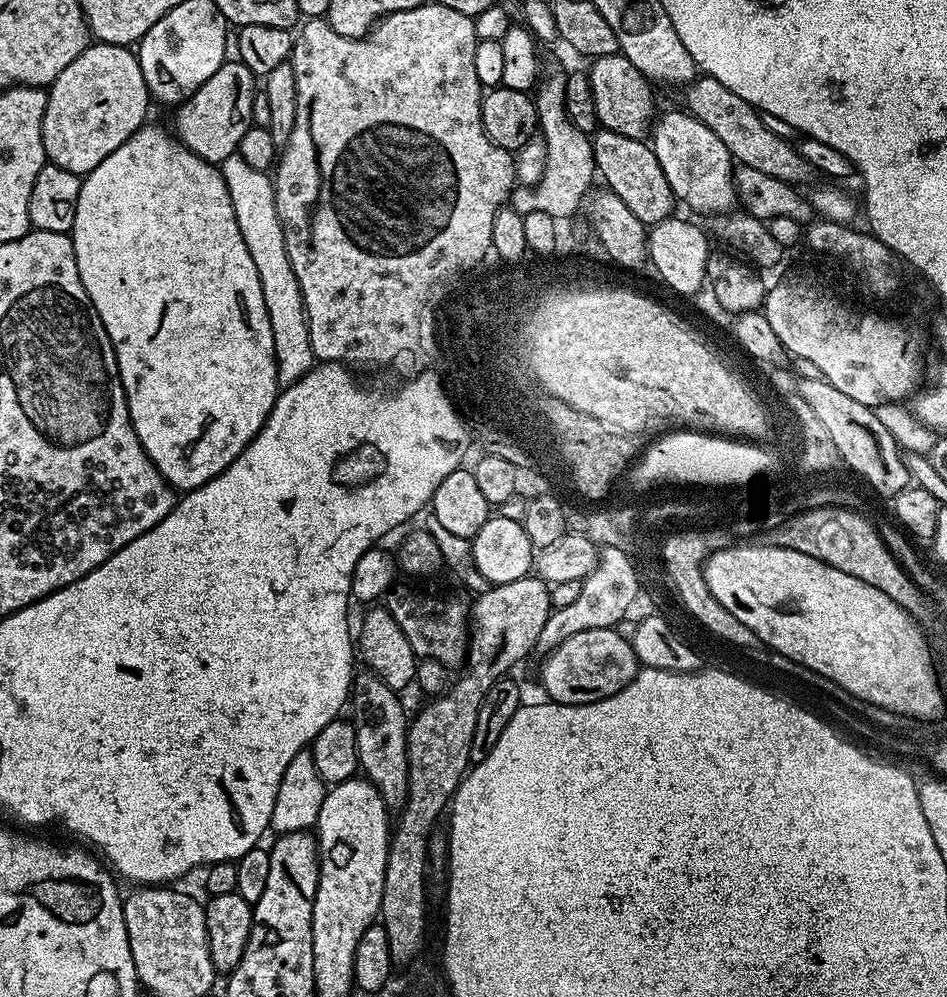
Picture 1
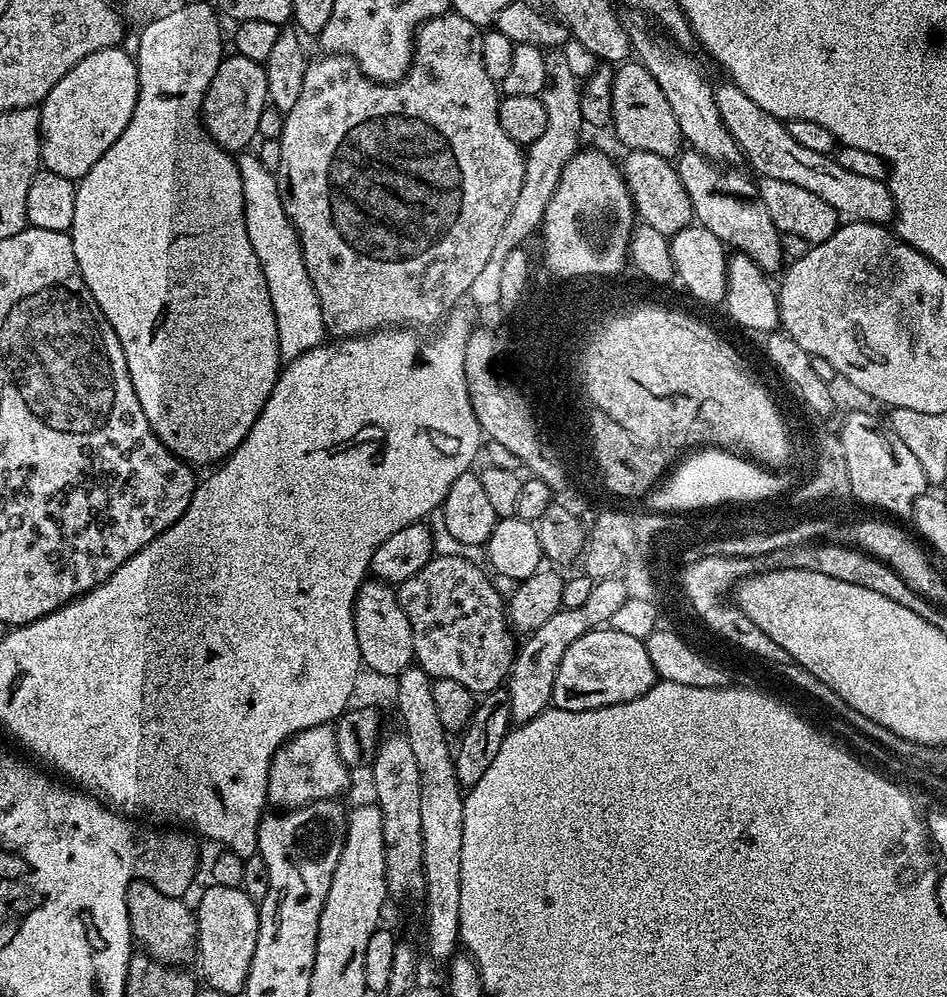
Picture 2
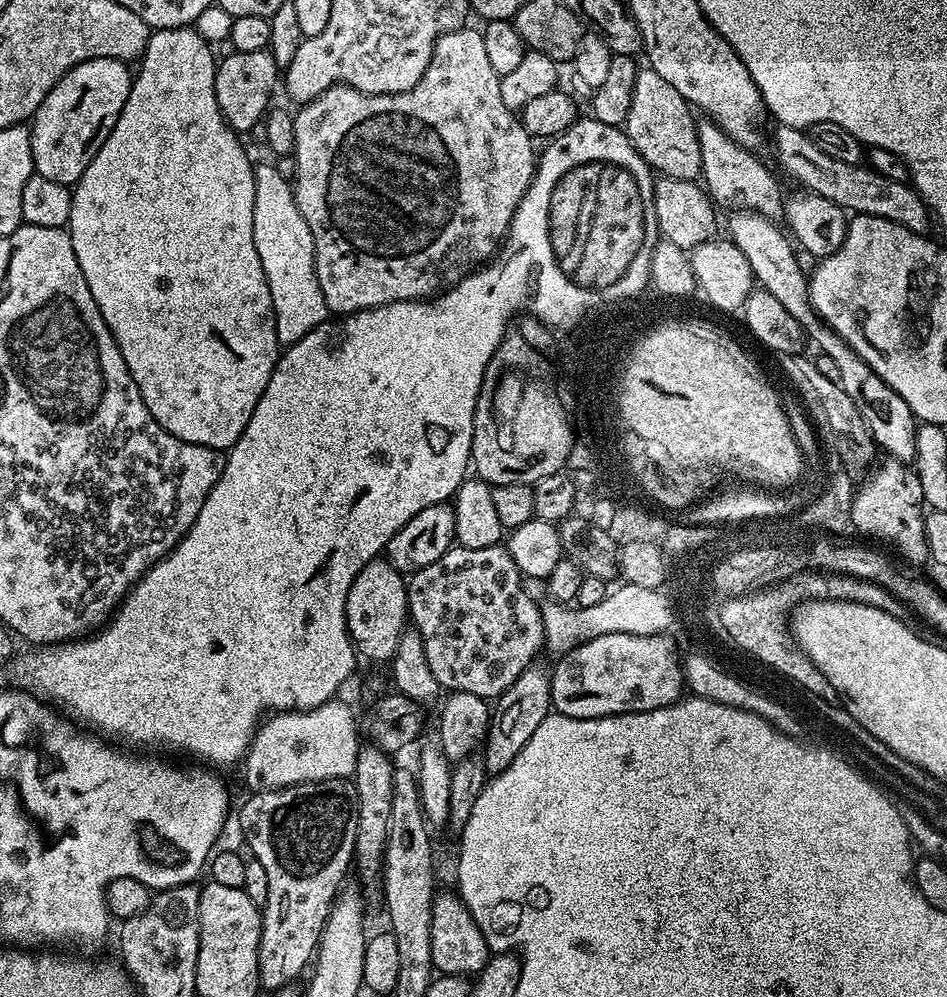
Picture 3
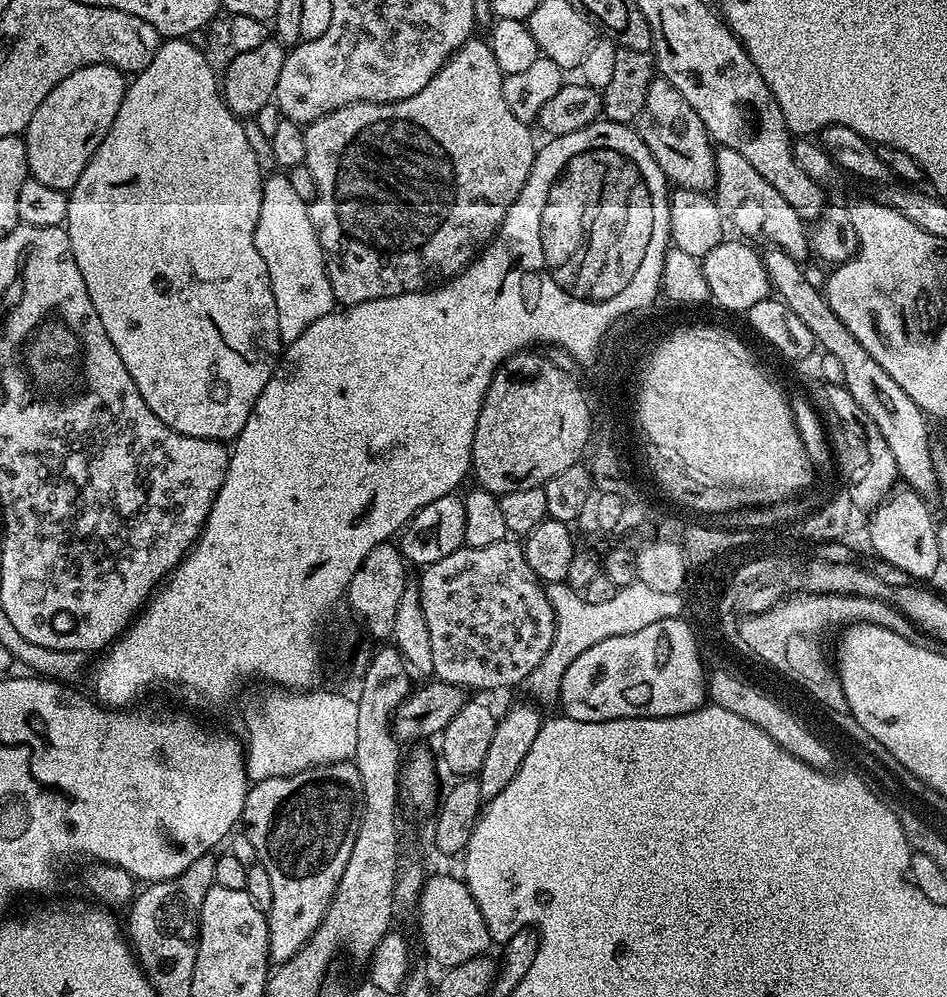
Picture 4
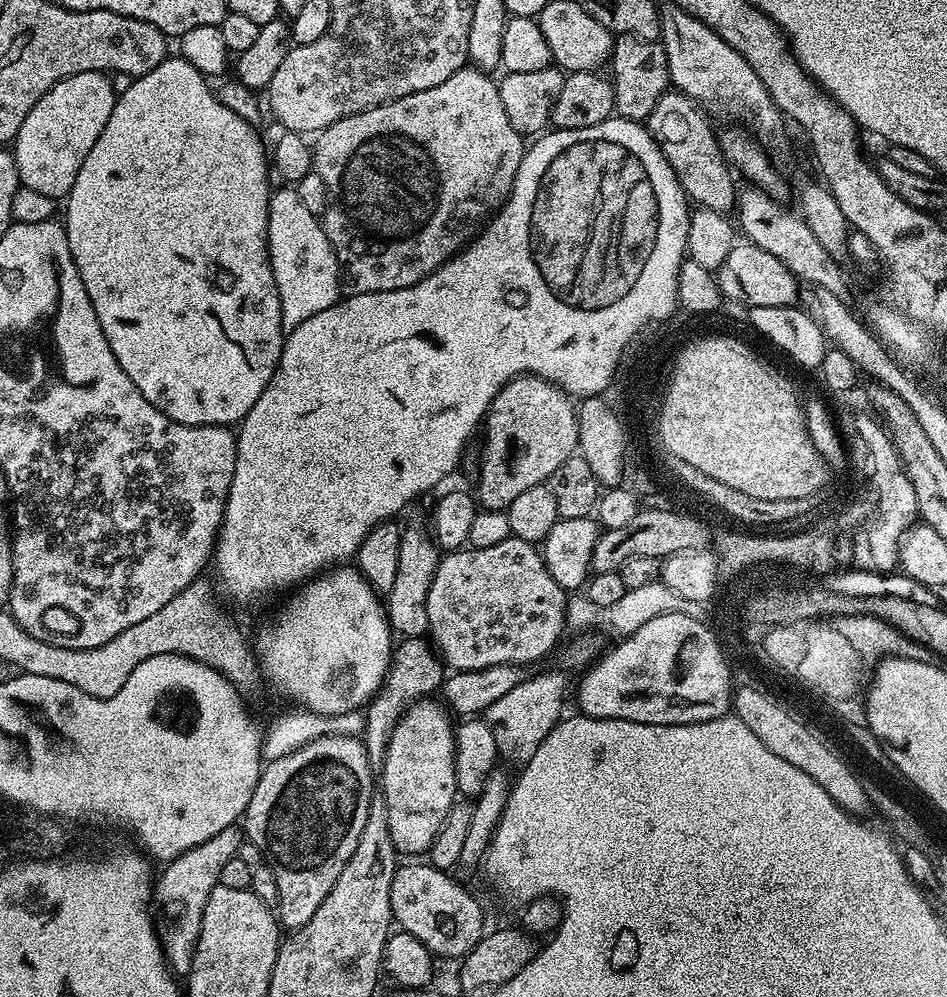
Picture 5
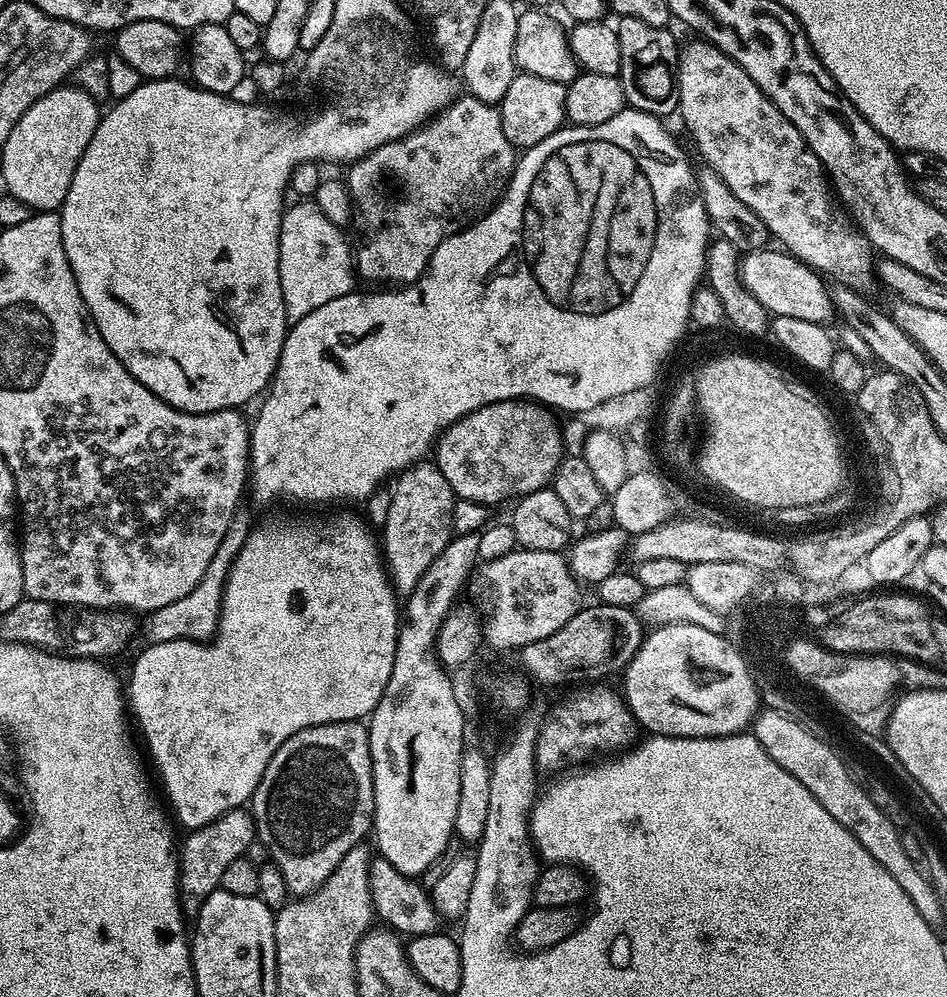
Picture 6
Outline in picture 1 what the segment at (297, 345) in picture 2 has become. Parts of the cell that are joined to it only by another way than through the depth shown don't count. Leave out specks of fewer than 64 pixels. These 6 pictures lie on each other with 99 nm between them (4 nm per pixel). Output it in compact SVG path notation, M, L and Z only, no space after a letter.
M243 154L226 158L218 167L226 182L226 190L230 190L230 202L234 202L238 230L242 230L246 250L250 250L250 258L254 258L258 278L262 281L262 298L266 298L266 314L270 314L270 330L274 334L276 383L281 389L286 389L314 367L314 357L302 290L298 278L294 278L290 254L286 254L280 205L276 203L276 185L269 173L267 176L262 169L255 168Z

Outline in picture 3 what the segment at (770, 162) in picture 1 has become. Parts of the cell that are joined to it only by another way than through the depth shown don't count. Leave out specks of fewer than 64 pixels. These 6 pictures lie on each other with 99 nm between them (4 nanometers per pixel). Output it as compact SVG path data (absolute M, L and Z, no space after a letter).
M777 125L775 130L774 156L779 166L805 191L829 198L848 214L886 218L898 226L906 226L911 232L924 234L929 231L929 210L911 183L890 182L890 178L882 178L882 174L867 166L838 162L838 158L830 158L818 149L803 129Z

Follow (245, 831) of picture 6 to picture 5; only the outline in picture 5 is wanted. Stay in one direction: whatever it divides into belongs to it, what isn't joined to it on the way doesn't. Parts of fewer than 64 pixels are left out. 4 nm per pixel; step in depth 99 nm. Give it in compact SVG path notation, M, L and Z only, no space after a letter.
M233 826L214 834L214 838L206 838L206 842L178 854L178 858L163 865L164 873L161 876L159 873L152 889L150 911L165 961L177 977L187 977L194 962L194 950L202 930L202 914L206 910L206 902L210 902L210 894L219 885L222 866L226 866L230 858L241 855L240 847L245 847L245 844L245 833Z

